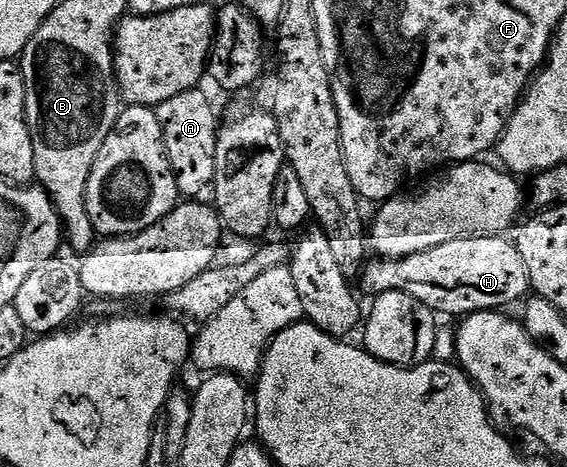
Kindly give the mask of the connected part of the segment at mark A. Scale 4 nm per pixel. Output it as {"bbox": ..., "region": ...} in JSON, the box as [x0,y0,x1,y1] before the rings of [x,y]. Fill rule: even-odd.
{"bbox":[156,89,219,197],"region":[[[201,89],[184,91],[156,108],[161,122],[161,131],[165,134],[165,151],[177,174],[177,190],[182,196],[197,197],[200,191],[208,192],[215,173],[215,149],[219,122],[207,96]]]}

